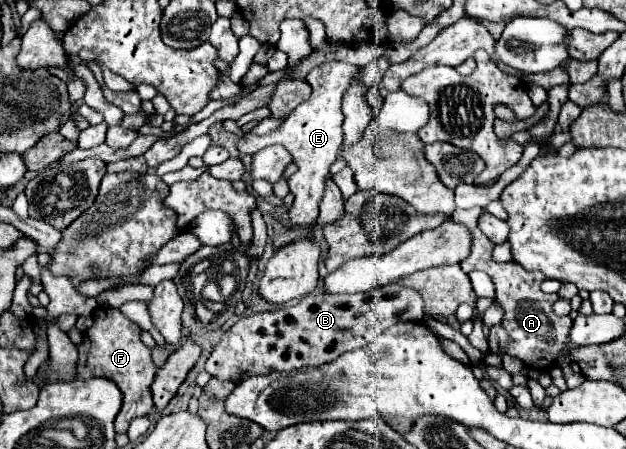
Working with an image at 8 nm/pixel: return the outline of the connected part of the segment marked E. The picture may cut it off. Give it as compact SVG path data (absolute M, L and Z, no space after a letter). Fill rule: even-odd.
M328 61L322 63L318 67L314 67L308 75L306 81L312 87L312 95L308 101L304 101L302 105L298 105L282 123L276 131L272 131L270 135L258 137L252 133L246 133L238 143L236 149L240 151L240 155L254 155L256 151L274 145L274 143L282 143L288 153L292 155L294 163L298 165L298 171L294 175L288 177L288 187L294 195L294 205L288 211L288 221L290 221L290 229L286 233L280 233L274 237L272 245L274 249L280 249L288 243L296 243L304 237L308 237L314 229L316 217L318 217L318 203L324 195L324 183L330 171L330 165L336 161L338 157L338 149L342 145L342 123L344 123L344 115L342 115L342 97L344 91L348 89L352 75L356 73L356 65L344 63L344 61ZM322 179L322 185L320 185Z

